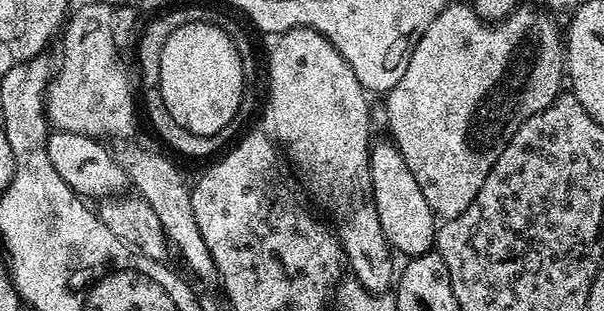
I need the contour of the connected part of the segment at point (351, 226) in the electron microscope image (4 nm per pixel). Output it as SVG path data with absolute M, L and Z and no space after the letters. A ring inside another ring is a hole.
M291 29L289 33L279 34L275 41L276 46L273 47L272 54L268 57L268 117L272 120L271 136L274 138L275 144L282 150L283 156L285 153L292 160L292 165L300 172L300 177L304 180L305 187L328 208L328 213L332 216L333 221L331 221L331 224L334 226L336 238L340 240L340 246L344 249L344 260L351 276L366 291L381 295L387 294L393 288L394 278L397 276L398 269L397 266L392 266L394 250L389 245L386 235L382 235L382 227L378 223L376 204L372 201L372 176L370 175L370 163L368 162L368 154L370 152L368 132L372 129L372 117L368 114L369 94L358 83L358 75L354 75L354 71L350 71L350 63L346 63L346 59L342 59L342 55L338 55L335 47L318 31L313 29Z

